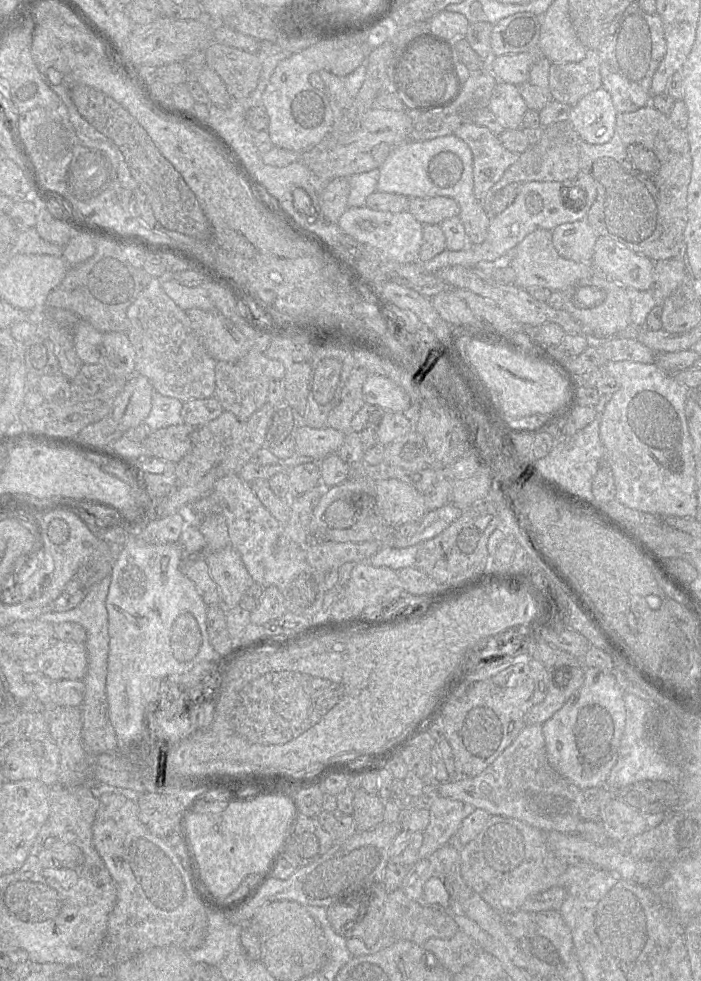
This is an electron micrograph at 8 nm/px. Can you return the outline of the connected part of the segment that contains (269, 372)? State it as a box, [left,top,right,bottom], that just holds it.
[214,348,285,421]

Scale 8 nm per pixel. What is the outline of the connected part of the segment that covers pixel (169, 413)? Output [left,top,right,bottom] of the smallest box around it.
[144,389,184,431]

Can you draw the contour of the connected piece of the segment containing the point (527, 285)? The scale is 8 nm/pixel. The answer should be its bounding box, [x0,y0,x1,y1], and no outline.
[510,228,596,292]

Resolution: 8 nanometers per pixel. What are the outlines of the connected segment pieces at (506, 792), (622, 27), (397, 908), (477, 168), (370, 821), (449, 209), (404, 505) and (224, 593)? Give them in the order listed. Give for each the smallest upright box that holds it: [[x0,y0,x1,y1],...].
[[436,725,585,834],[598,1,666,113],[346,889,459,957],[454,123,519,201],[352,787,385,831],[409,197,459,225],[375,479,427,527],[206,544,254,609]]

